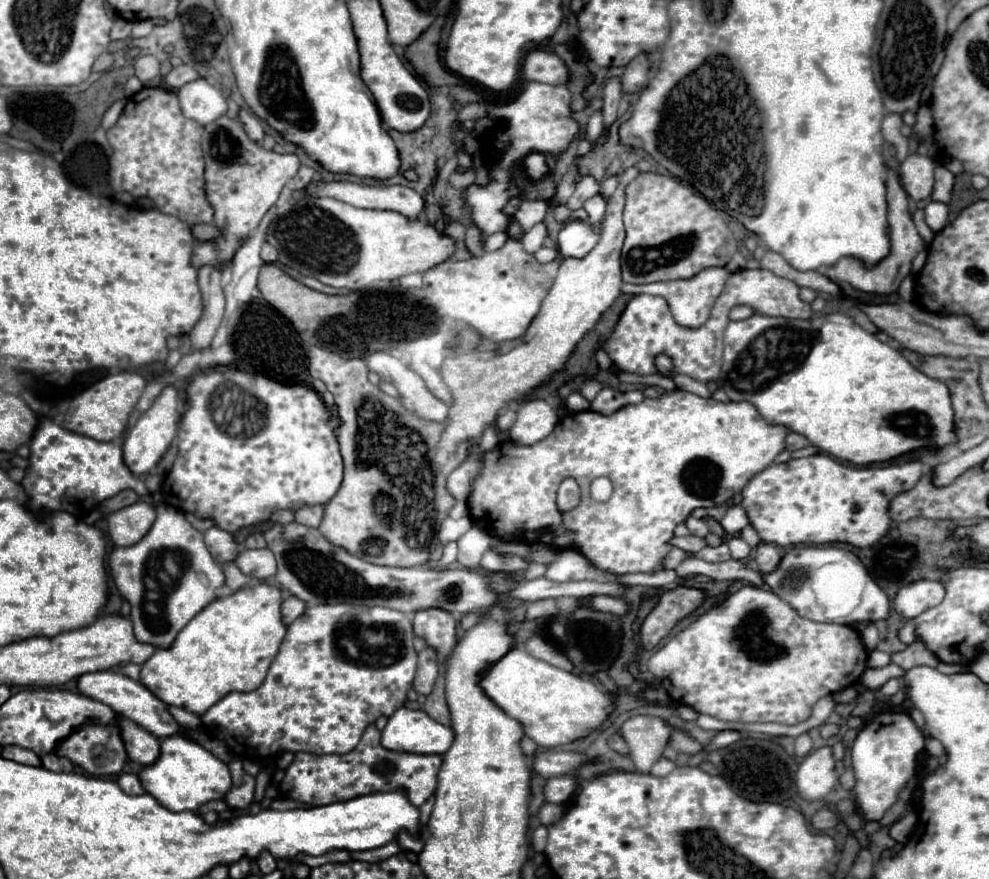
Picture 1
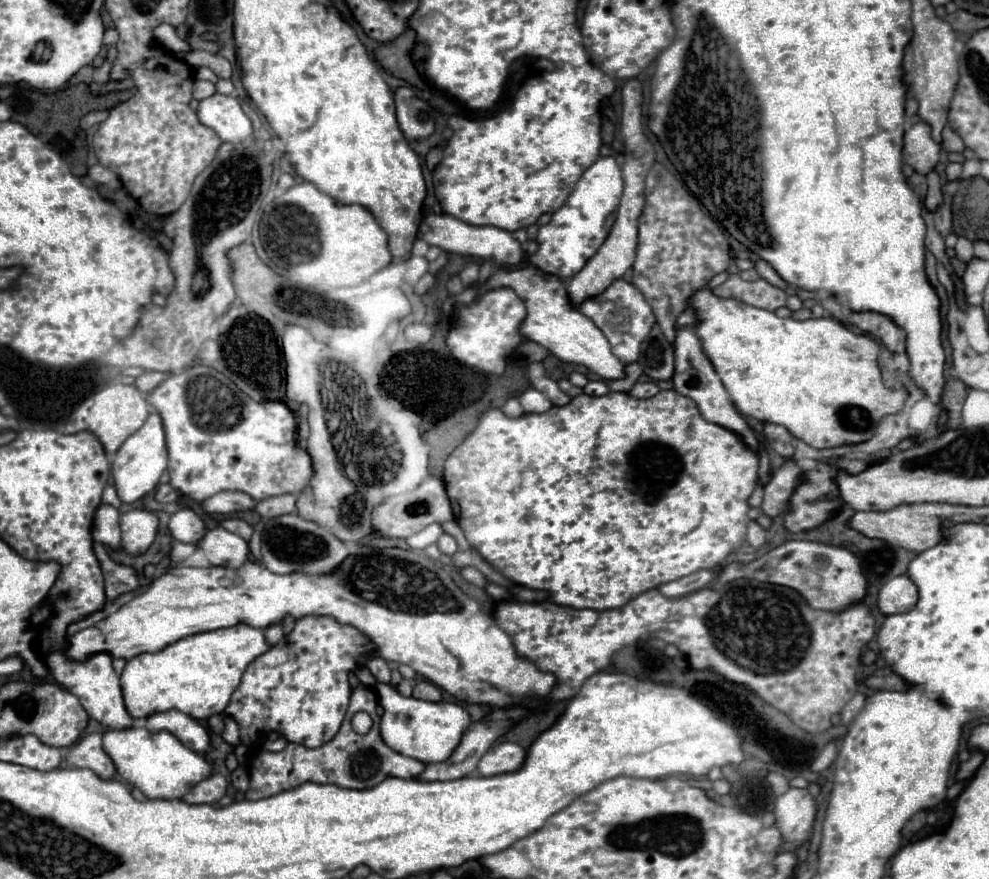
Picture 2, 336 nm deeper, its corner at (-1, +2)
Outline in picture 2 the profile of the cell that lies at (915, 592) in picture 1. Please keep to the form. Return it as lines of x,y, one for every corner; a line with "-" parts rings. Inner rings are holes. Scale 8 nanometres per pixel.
908,575
886,581
878,593
878,607
884,615
912,611
918,603
918,587

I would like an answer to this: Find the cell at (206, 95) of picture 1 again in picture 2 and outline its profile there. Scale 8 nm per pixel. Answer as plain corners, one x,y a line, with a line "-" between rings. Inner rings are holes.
214,93
212,97
206,97
198,103
198,119
202,125
214,129
218,133
218,137
222,141
230,141
230,143
238,143
238,139
246,139
252,135
252,123
250,119
244,115
240,103
236,97
232,95
220,95
220,93

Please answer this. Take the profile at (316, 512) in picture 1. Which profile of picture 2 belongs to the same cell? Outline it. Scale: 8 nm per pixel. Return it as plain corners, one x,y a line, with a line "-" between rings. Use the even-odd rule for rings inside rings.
280,495
280,497
270,497
260,503
256,503
256,513
260,513
266,519
294,513
296,511
296,497
294,495

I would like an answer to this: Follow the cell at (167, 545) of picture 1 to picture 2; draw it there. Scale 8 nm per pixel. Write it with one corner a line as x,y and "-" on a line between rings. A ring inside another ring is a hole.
100,505
98,511
96,511
96,517
94,517
94,525
92,525
94,541
106,545
112,551
120,549
118,519
120,519
118,509
114,509
110,505

